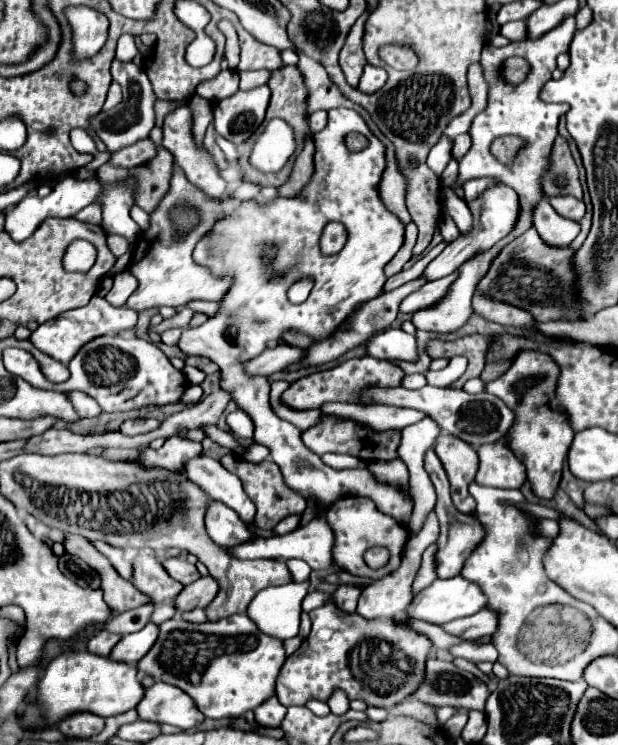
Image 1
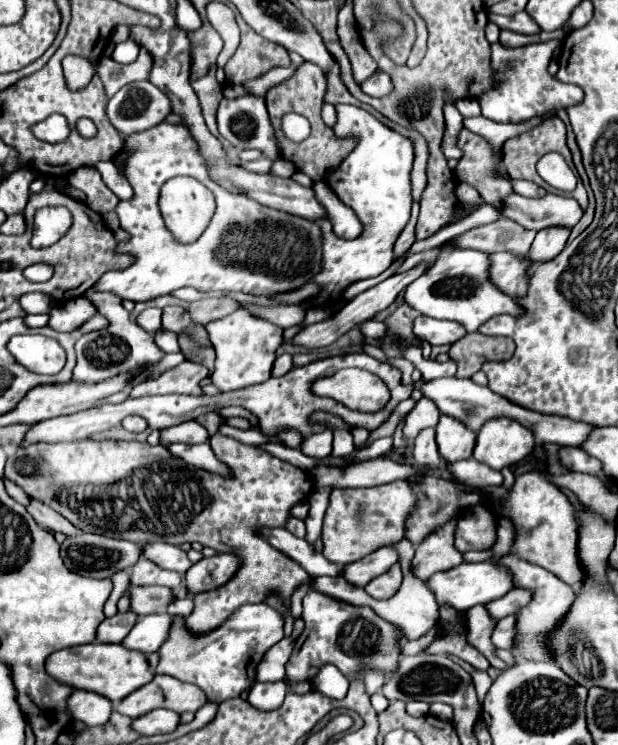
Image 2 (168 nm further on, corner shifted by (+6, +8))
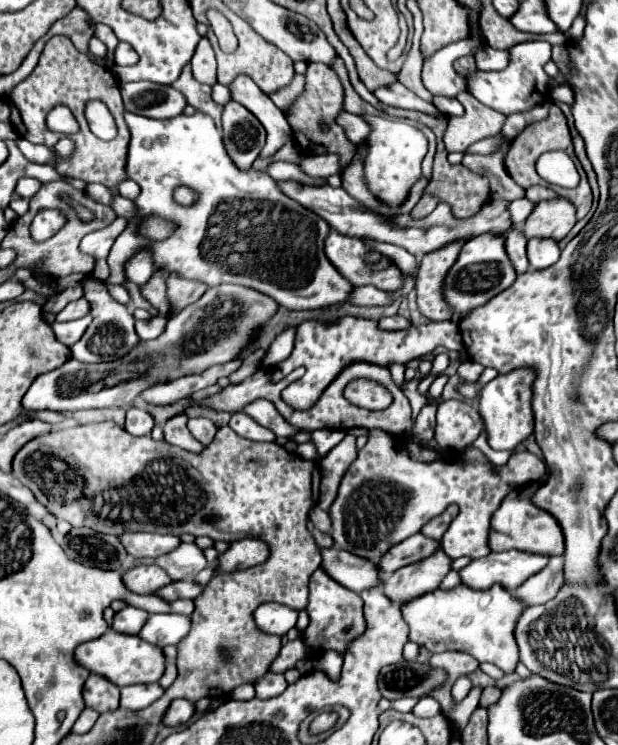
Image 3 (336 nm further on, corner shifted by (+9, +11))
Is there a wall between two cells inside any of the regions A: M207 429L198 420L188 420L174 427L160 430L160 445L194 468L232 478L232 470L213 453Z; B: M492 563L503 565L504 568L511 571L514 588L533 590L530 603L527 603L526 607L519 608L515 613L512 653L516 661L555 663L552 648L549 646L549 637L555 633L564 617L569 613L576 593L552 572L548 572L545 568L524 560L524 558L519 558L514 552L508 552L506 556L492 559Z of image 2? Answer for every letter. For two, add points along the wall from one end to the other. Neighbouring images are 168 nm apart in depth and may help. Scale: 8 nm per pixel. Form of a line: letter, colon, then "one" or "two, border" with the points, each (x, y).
A: two, border (208, 442), (195, 444), (174, 442), (168, 446)
B: one

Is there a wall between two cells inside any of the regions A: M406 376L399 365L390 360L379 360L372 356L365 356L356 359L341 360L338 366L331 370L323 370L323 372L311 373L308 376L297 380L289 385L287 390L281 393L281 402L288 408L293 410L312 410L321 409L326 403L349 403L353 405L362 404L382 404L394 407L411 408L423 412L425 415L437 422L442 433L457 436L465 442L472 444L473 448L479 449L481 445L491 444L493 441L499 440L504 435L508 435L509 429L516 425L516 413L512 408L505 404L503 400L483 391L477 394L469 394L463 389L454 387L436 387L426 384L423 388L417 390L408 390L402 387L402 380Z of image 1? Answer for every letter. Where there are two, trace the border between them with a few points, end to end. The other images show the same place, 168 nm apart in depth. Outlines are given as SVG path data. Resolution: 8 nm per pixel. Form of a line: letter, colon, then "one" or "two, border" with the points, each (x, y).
A: two, border (401, 387), (370, 386), (361, 393), (361, 401), (363, 403)

